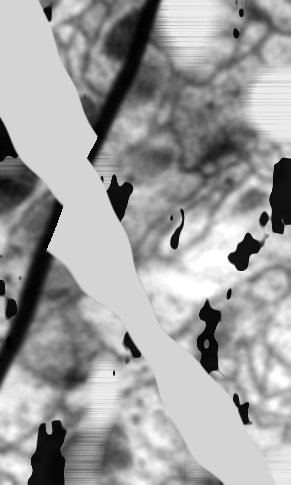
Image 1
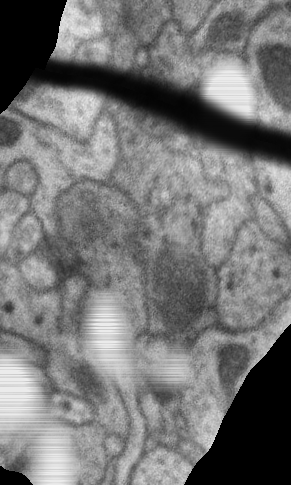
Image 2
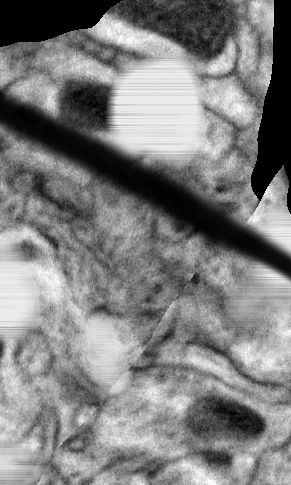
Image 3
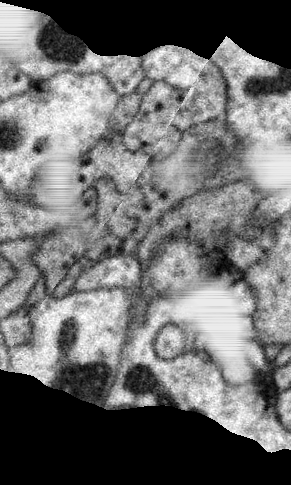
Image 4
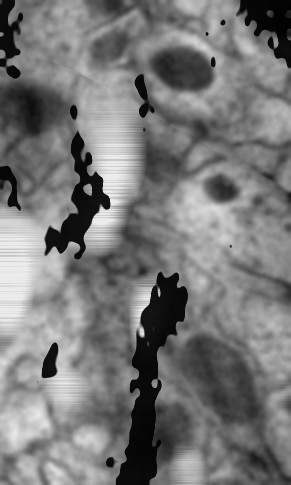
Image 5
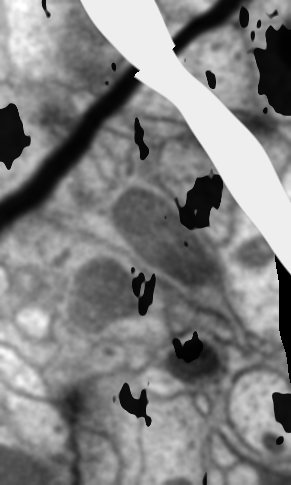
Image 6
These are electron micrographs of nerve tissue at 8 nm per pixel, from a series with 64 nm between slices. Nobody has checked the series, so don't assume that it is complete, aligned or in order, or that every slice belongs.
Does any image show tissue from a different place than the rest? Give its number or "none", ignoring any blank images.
none

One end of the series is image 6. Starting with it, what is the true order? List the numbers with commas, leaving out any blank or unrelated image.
6, 5, 2, 4, 3, 1

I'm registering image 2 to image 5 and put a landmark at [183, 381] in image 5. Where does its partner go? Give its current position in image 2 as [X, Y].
[141, 276]

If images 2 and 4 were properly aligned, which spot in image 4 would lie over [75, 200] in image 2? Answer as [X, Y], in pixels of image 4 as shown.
[169, 289]

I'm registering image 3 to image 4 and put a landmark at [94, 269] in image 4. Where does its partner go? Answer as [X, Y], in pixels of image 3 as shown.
[75, 266]

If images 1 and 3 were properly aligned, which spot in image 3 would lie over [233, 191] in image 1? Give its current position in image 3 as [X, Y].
[47, 241]

